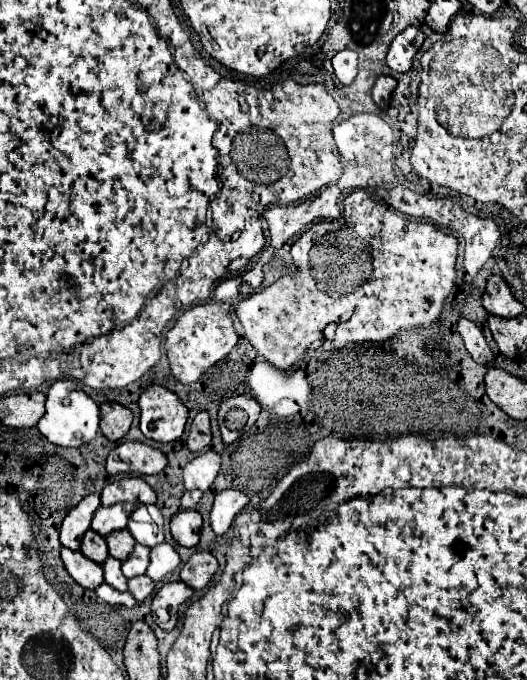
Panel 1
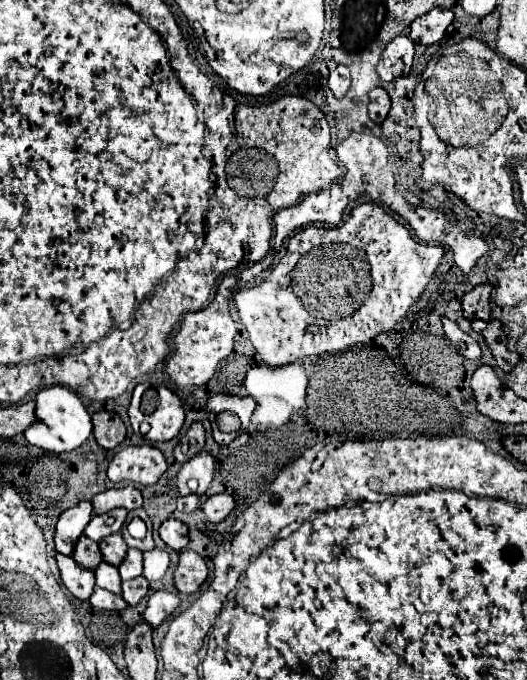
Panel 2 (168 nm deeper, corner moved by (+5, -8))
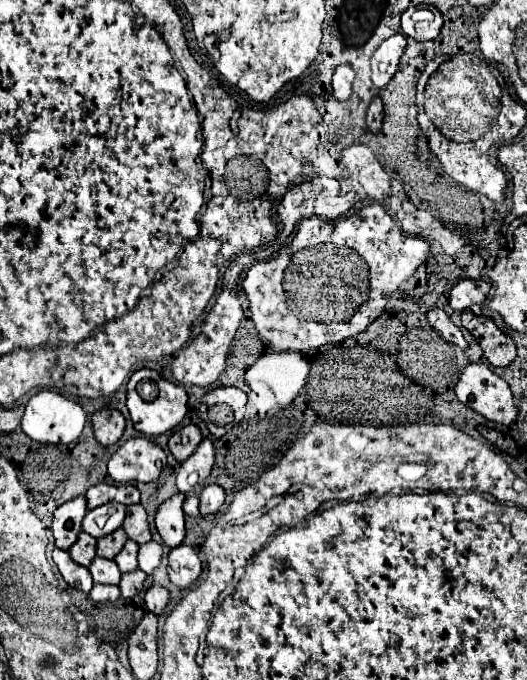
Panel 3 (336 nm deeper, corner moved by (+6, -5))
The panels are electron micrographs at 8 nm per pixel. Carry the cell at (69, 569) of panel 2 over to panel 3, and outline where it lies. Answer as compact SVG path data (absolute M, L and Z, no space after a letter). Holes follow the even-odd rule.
M54 549L54 563L58 565L64 581L70 585L70 587L76 587L84 593L90 593L92 589L92 577L90 577L90 571L78 563L74 563L68 555L68 551L64 549Z

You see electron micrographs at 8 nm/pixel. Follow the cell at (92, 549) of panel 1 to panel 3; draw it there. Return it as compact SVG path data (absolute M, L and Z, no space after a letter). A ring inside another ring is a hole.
M80 533L78 541L70 547L70 557L78 563L88 567L92 563L92 559L96 557L96 539L90 537L88 533Z

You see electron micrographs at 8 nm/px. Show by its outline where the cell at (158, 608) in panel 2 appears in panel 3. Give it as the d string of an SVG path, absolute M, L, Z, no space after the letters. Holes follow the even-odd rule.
M152 585L152 587L146 591L144 599L146 599L148 611L160 615L160 613L164 611L166 603L168 603L168 589L164 589L164 587L160 587L160 585Z

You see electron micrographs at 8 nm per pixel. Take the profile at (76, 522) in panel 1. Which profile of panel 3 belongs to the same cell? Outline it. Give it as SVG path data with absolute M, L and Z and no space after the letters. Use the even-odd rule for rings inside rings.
M80 495L64 505L60 505L56 511L54 511L54 521L52 521L52 533L54 533L54 539L56 539L56 547L58 549L64 549L68 551L74 541L78 539L80 535L80 523L86 515L86 497Z

